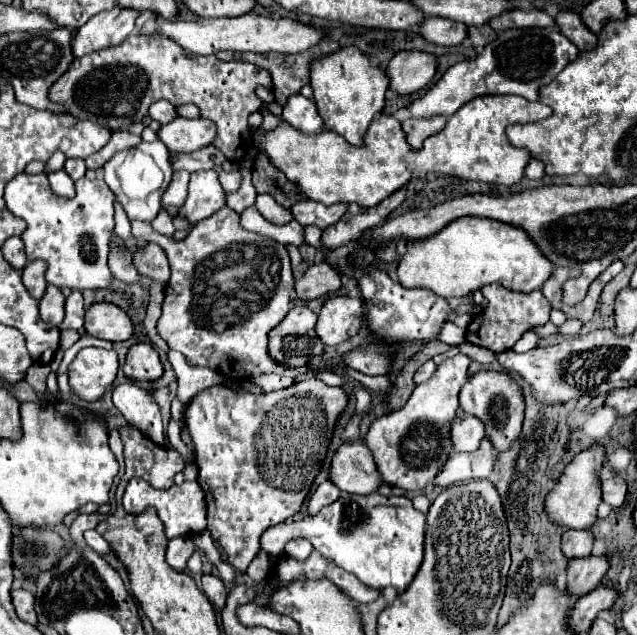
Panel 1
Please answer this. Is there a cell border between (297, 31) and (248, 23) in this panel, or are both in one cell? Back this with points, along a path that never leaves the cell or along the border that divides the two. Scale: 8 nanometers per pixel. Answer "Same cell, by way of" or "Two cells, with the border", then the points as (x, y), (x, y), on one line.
Same cell, by way of (257, 38)

